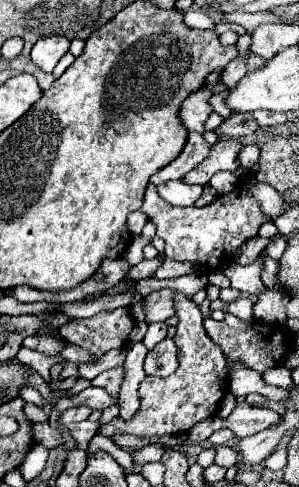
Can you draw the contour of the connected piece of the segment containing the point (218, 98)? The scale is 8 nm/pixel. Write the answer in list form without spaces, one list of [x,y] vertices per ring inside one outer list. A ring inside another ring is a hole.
[[[225,89],[223,93],[215,93],[215,95],[211,97],[211,101],[209,101],[209,103],[211,103],[211,107],[213,107],[213,111],[215,111],[215,113],[219,113],[221,117],[225,117],[225,119],[231,115],[231,109],[229,109],[229,107],[227,107],[227,103],[225,103],[227,95],[229,95],[229,89]]]

